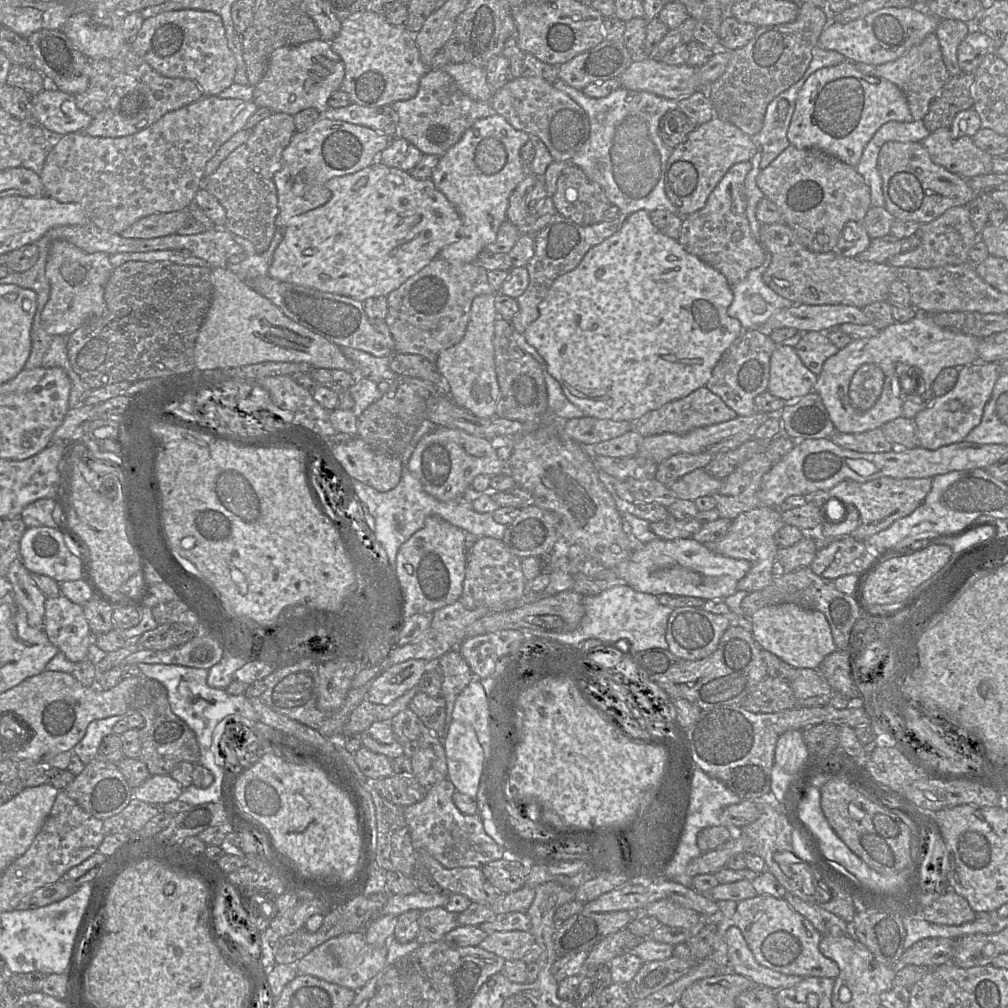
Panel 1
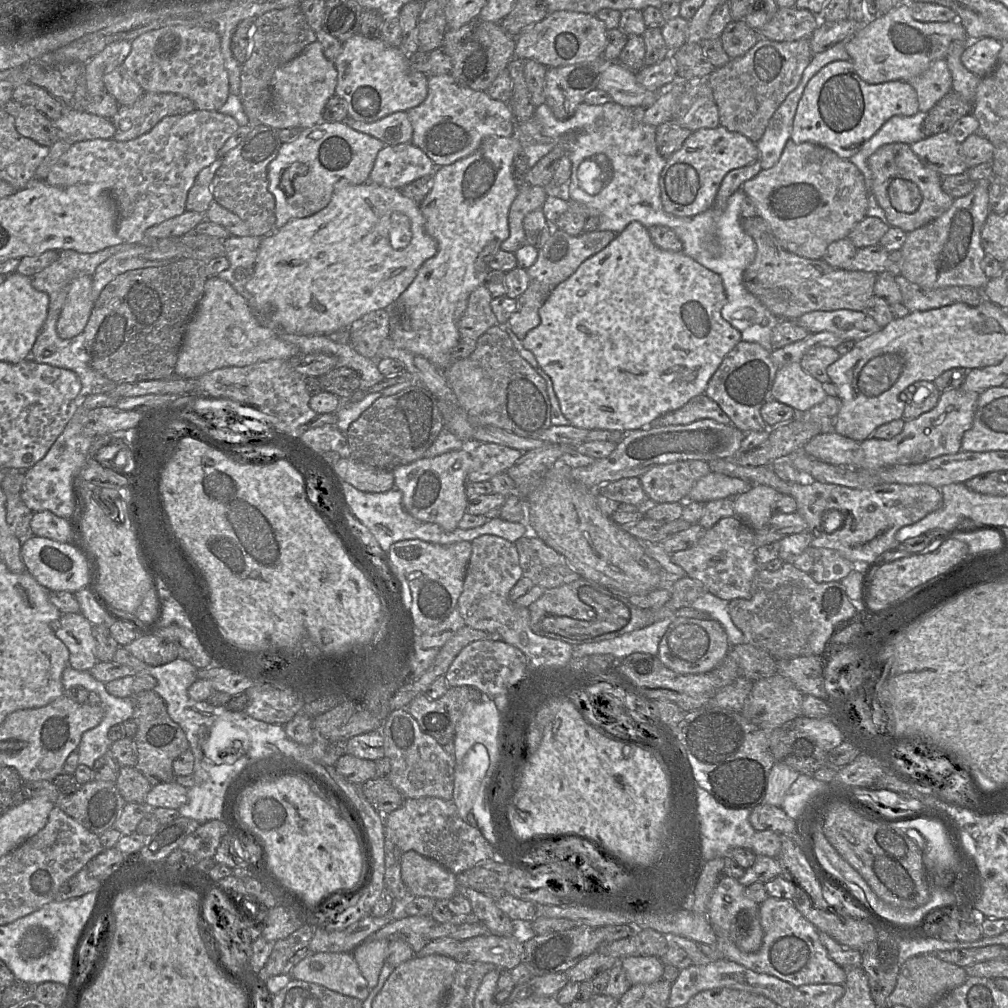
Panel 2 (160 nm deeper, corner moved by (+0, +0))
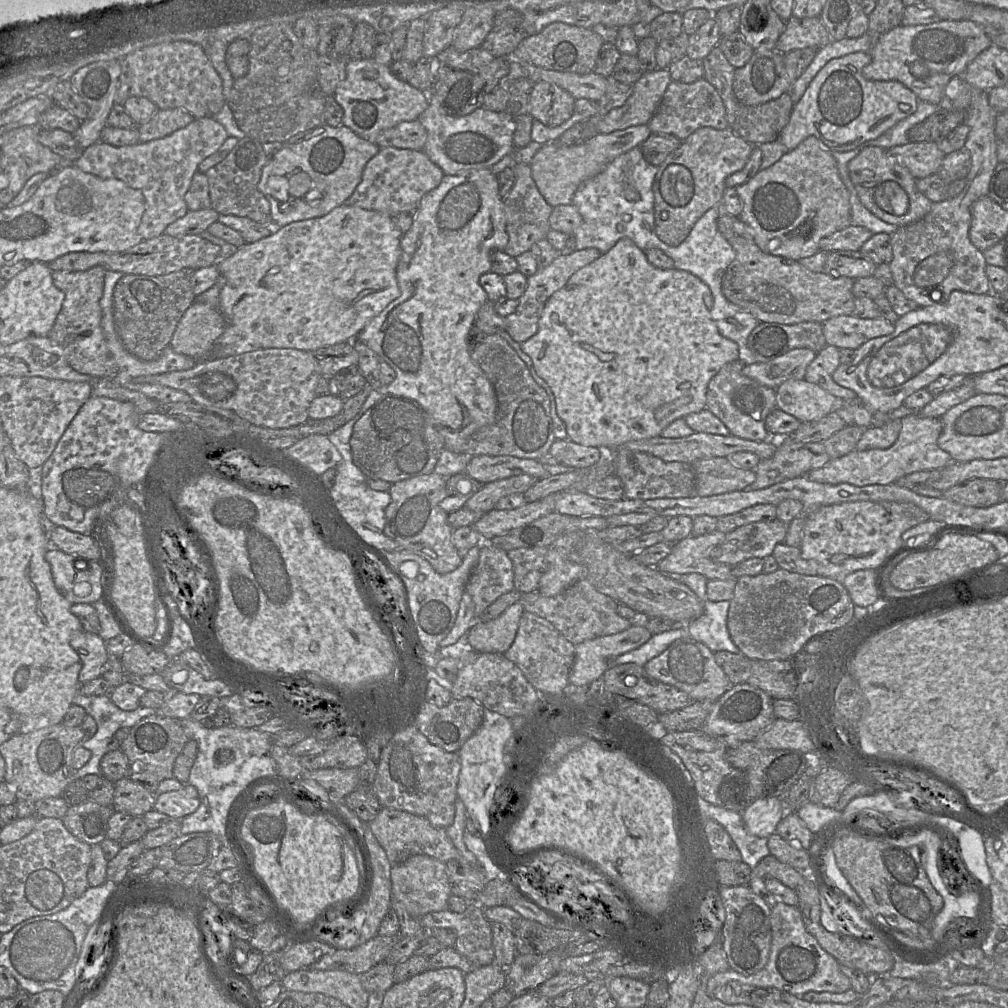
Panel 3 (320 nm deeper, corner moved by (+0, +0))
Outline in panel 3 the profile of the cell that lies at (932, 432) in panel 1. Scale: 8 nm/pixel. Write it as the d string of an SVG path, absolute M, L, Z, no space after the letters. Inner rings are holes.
M913 413L901 419L901 430L896 442L887 449L853 450L848 454L830 460L824 467L808 472L804 476L813 482L824 484L849 483L862 487L867 485L887 485L898 479L919 471L940 470L947 466L952 458L938 446L942 432L941 418L923 417Z

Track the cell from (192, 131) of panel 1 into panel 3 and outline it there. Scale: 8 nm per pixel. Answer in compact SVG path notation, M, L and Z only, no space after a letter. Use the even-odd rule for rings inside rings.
M199 118L194 119L186 127L166 137L145 143L139 142L134 145L116 147L98 141L83 150L80 158L74 162L74 165L82 171L101 179L118 179L141 191L145 198L145 211L137 231L143 240L147 240L164 234L168 225L183 217L189 211L184 196L189 189L192 177L197 172L199 164L216 152L228 137L229 135L225 128L215 118Z

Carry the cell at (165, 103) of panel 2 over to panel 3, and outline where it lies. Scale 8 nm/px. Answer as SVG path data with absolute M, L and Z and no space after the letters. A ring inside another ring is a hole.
M180 108L159 109L147 123L136 126L139 141L142 143L166 137L173 132L186 127L194 117L186 110Z

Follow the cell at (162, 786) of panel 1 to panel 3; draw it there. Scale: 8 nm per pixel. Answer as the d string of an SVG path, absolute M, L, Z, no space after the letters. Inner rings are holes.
M184 784L177 791L169 791L156 797L154 810L168 815L171 819L183 819L194 813L200 805L200 797L196 787Z

